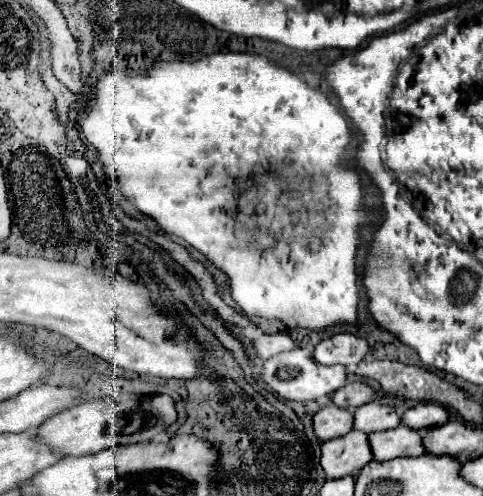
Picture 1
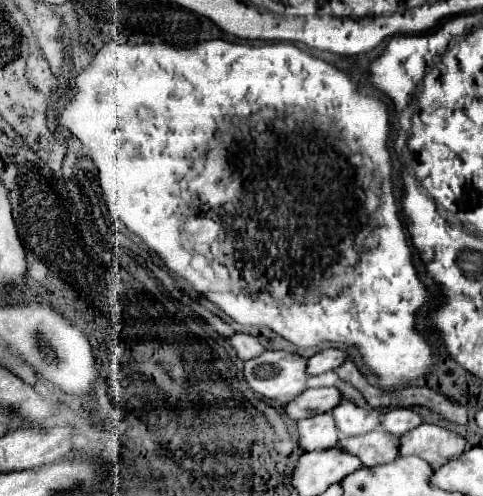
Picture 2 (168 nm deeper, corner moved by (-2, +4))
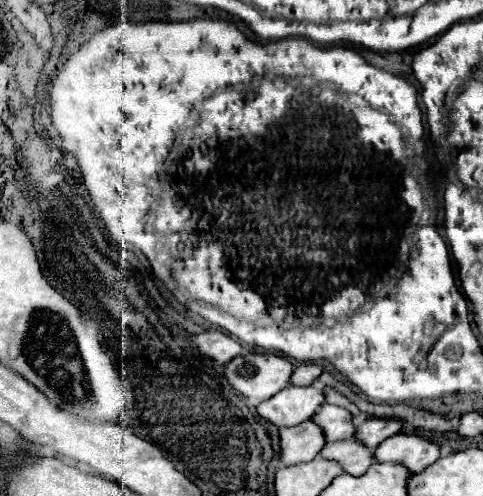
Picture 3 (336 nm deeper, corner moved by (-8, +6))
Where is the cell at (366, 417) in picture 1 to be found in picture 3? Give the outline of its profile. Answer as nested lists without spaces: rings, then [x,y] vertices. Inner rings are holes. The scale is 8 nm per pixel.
[[[324,403],[322,409],[318,409],[318,413],[314,417],[314,421],[324,429],[328,441],[354,437],[356,425],[352,419],[354,417],[350,411],[346,411],[344,407],[338,407],[338,405],[328,405],[328,403]]]

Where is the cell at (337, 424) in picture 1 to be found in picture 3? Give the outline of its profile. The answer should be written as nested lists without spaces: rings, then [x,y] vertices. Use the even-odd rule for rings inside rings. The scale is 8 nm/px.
[[[312,419],[296,425],[296,427],[288,427],[288,429],[280,429],[280,437],[282,437],[282,457],[280,461],[284,465],[296,465],[296,463],[308,463],[312,459],[316,459],[320,455],[320,451],[324,449],[326,443],[326,435],[322,431],[320,425],[316,425]]]

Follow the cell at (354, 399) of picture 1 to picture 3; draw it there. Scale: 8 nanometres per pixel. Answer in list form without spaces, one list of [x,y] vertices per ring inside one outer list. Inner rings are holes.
[[[288,387],[276,393],[272,399],[258,405],[258,415],[272,421],[278,427],[294,427],[322,407],[326,395],[316,387]]]

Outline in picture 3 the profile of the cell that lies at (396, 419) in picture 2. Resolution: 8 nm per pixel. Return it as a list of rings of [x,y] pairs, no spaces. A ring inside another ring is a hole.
[[[370,417],[366,423],[356,427],[356,435],[372,449],[376,449],[384,439],[402,431],[402,421],[394,417]]]

